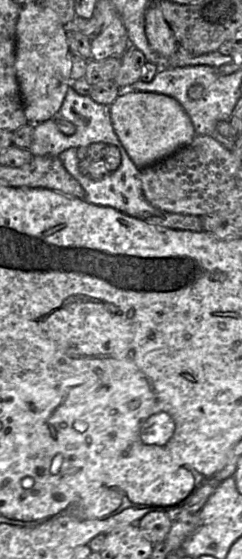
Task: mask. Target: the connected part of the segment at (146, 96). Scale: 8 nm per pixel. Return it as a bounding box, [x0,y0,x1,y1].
[110,92,196,170]

